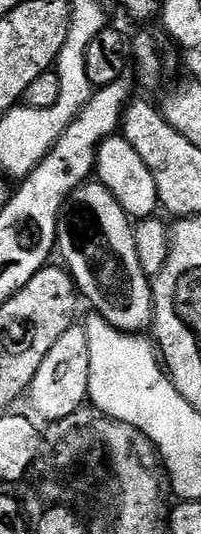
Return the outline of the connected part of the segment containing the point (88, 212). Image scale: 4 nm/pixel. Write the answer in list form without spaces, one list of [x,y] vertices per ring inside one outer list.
[[[88,182],[75,188],[67,200],[66,209],[59,214],[58,255],[63,255],[62,263],[71,274],[75,287],[82,299],[91,303],[90,311],[99,315],[122,332],[142,333],[151,327],[151,315],[155,312],[151,286],[152,277],[141,270],[141,258],[137,258],[137,242],[135,241],[135,224],[127,211],[119,205],[117,198],[109,194],[105,185]]]

